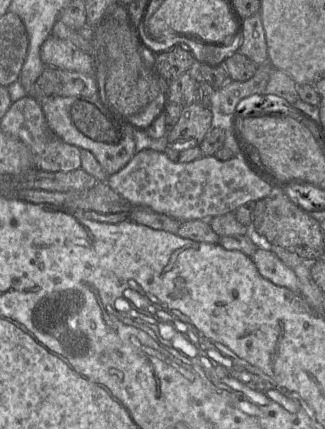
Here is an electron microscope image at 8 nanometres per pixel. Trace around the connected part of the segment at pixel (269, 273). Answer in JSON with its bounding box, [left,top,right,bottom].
[251,248,299,292]

